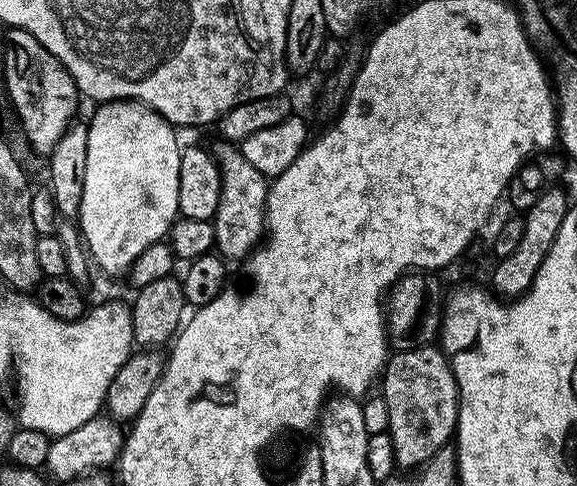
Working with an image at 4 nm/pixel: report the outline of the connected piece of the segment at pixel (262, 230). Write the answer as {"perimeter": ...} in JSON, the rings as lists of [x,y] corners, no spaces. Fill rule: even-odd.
{"perimeter":[[[220,141],[214,147],[216,164],[220,166],[222,177],[222,197],[216,210],[216,246],[225,260],[247,260],[248,256],[260,246],[266,235],[266,220],[268,217],[269,180],[246,157],[242,157],[239,146],[227,141]]]}

